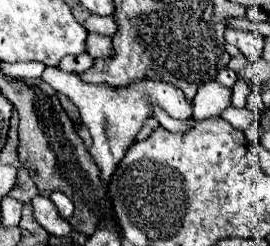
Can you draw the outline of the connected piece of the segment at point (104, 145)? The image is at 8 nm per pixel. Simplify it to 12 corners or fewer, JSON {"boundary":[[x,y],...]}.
{"boundary":[[46,68],[40,76],[80,110],[104,186],[156,100],[172,118],[176,86],[108,88]]}

